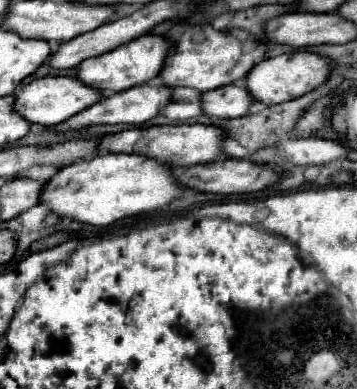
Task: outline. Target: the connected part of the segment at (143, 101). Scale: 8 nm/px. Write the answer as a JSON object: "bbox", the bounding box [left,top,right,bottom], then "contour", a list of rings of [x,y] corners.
{"bbox":[46,84,172,130],"contour":[[[154,84],[134,86],[130,90],[104,96],[100,102],[78,112],[78,116],[72,116],[66,122],[60,122],[58,126],[50,126],[46,130],[82,130],[92,124],[144,124],[146,120],[154,118],[170,102],[170,94],[172,94],[172,88],[166,88],[166,86],[154,86]]]}

